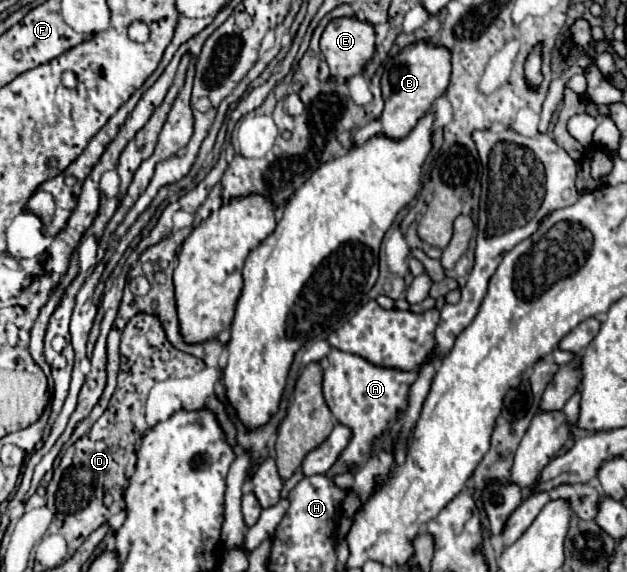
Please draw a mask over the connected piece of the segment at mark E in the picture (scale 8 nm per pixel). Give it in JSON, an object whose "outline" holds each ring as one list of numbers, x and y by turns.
{"outline":[[336,18,326,26,320,50,334,78,356,76,374,56,374,28,356,18]]}

